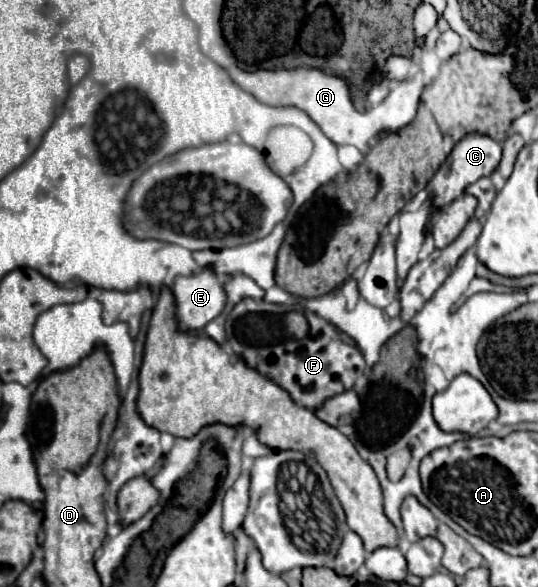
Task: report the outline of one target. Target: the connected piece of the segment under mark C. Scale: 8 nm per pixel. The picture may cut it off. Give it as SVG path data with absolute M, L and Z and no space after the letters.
M467 133L449 153L449 157L445 159L445 163L439 167L439 171L433 175L431 179L431 189L429 193L433 195L433 203L435 207L443 207L447 203L451 203L453 199L457 199L461 193L465 193L467 185L475 183L481 177L491 175L501 161L501 143L491 139L489 135L481 135L481 133Z

